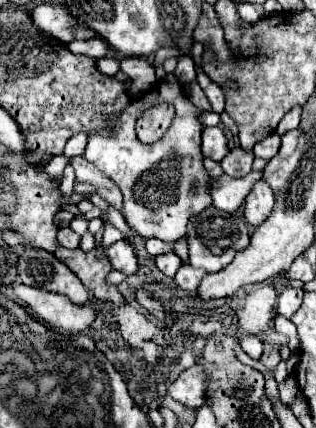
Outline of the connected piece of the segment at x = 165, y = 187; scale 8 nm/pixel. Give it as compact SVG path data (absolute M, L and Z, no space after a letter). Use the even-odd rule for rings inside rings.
M159 81L143 97L135 97L129 107L115 119L113 135L101 131L89 135L85 159L111 177L123 193L123 217L129 227L143 239L157 237L161 241L175 243L185 235L189 217L211 205L211 179L203 167L201 155L201 131L205 125L199 121L201 111L189 101L181 83ZM155 103L171 103L177 115L167 133L153 145L143 145L135 137L135 121L145 109Z

